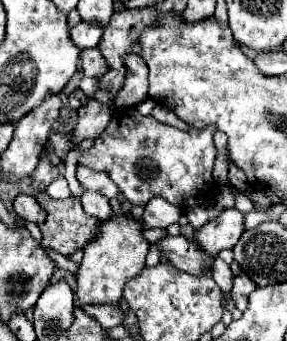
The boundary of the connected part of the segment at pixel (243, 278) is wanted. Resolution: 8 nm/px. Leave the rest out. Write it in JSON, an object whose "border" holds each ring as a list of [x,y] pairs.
{"border":[[[241,272],[241,274],[233,280],[231,296],[233,296],[233,300],[235,300],[235,304],[237,304],[239,310],[247,310],[247,298],[249,298],[249,294],[251,294],[255,288],[257,288],[257,284],[255,284],[245,272]]]}

